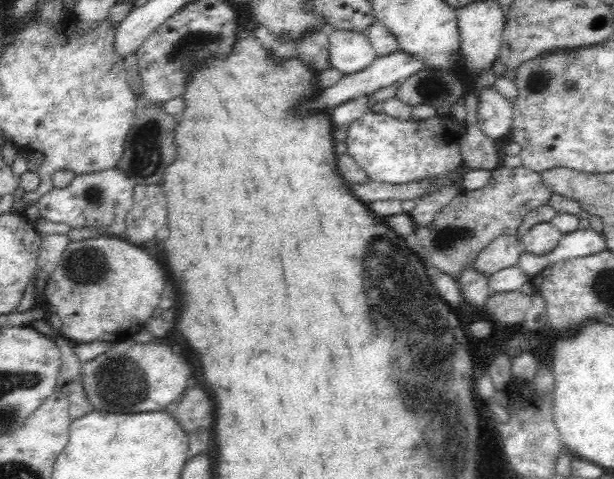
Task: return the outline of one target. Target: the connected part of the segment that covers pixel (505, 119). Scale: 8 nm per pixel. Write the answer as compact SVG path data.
M483 87L477 96L478 126L492 139L509 134L513 120L512 101L500 94L496 87Z

